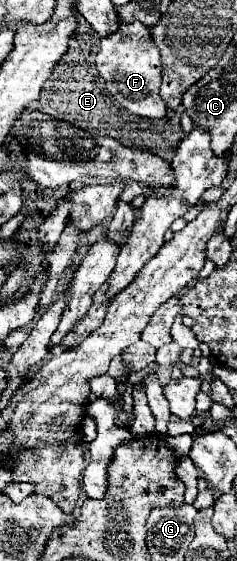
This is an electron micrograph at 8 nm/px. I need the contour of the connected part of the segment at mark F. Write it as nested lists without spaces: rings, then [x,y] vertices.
[[[120,24],[120,28],[100,40],[96,66],[106,80],[110,94],[132,114],[146,118],[162,118],[166,106],[158,94],[160,90],[160,52],[150,36],[150,30],[140,24]]]

